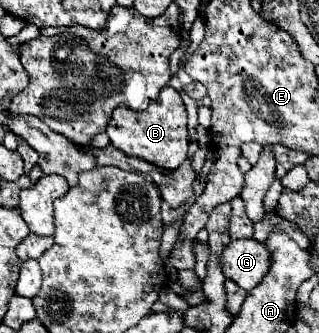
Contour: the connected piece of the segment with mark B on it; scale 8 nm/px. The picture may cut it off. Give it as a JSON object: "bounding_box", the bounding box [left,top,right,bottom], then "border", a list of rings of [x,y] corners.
{"bounding_box":[107,86,189,170],"border":[[[171,86],[163,88],[159,98],[153,104],[149,104],[149,108],[143,112],[133,112],[125,106],[119,106],[109,120],[107,136],[111,138],[111,144],[117,150],[125,152],[127,156],[141,158],[165,170],[177,170],[181,162],[187,158],[187,150],[189,150],[187,112],[179,92],[173,90]]]}

